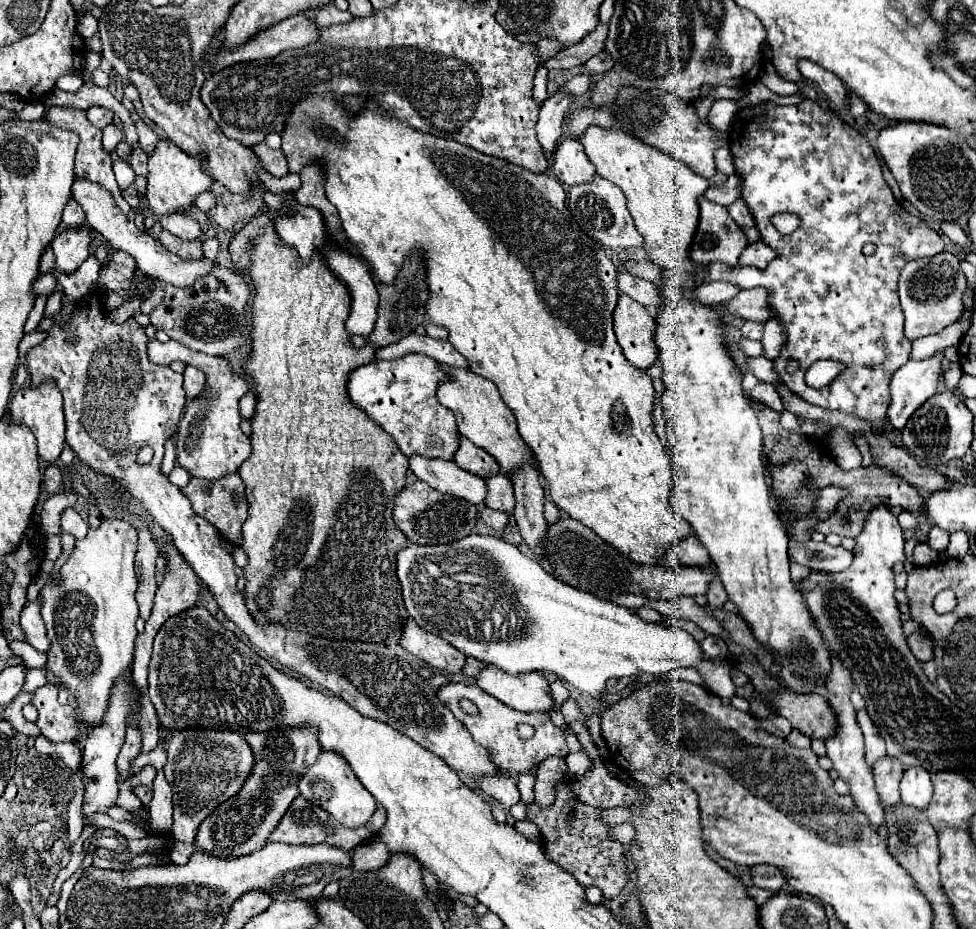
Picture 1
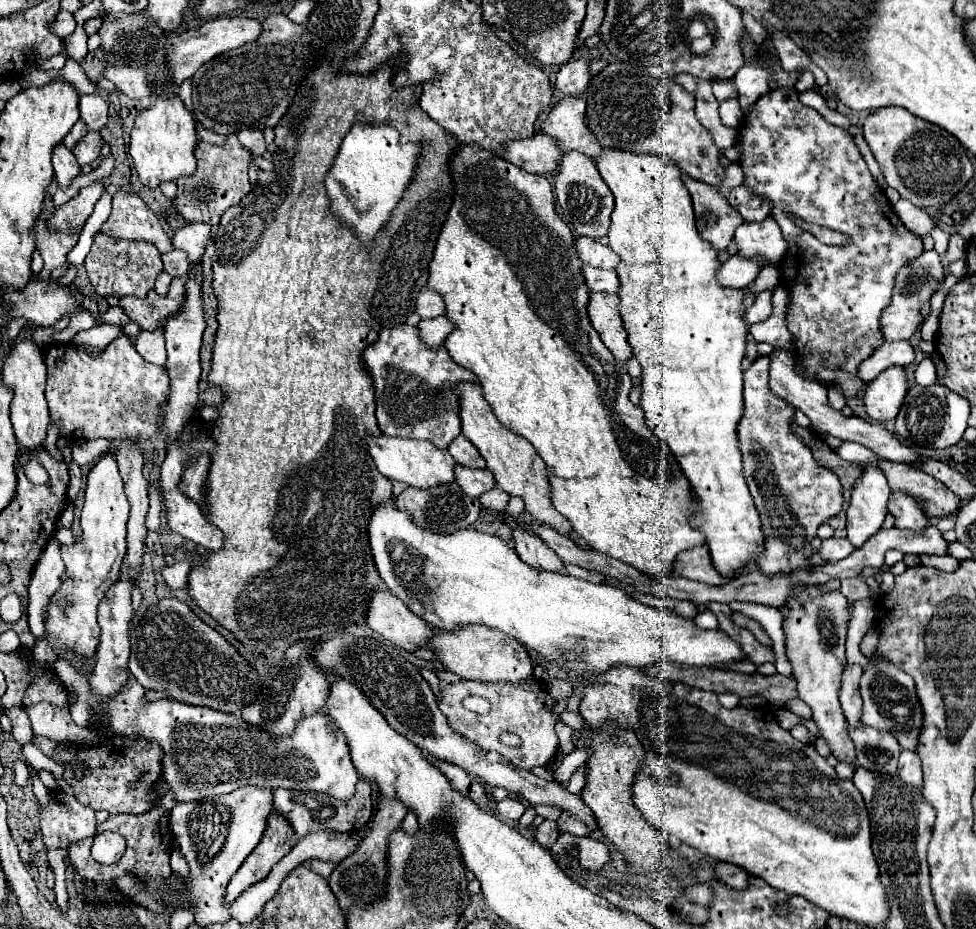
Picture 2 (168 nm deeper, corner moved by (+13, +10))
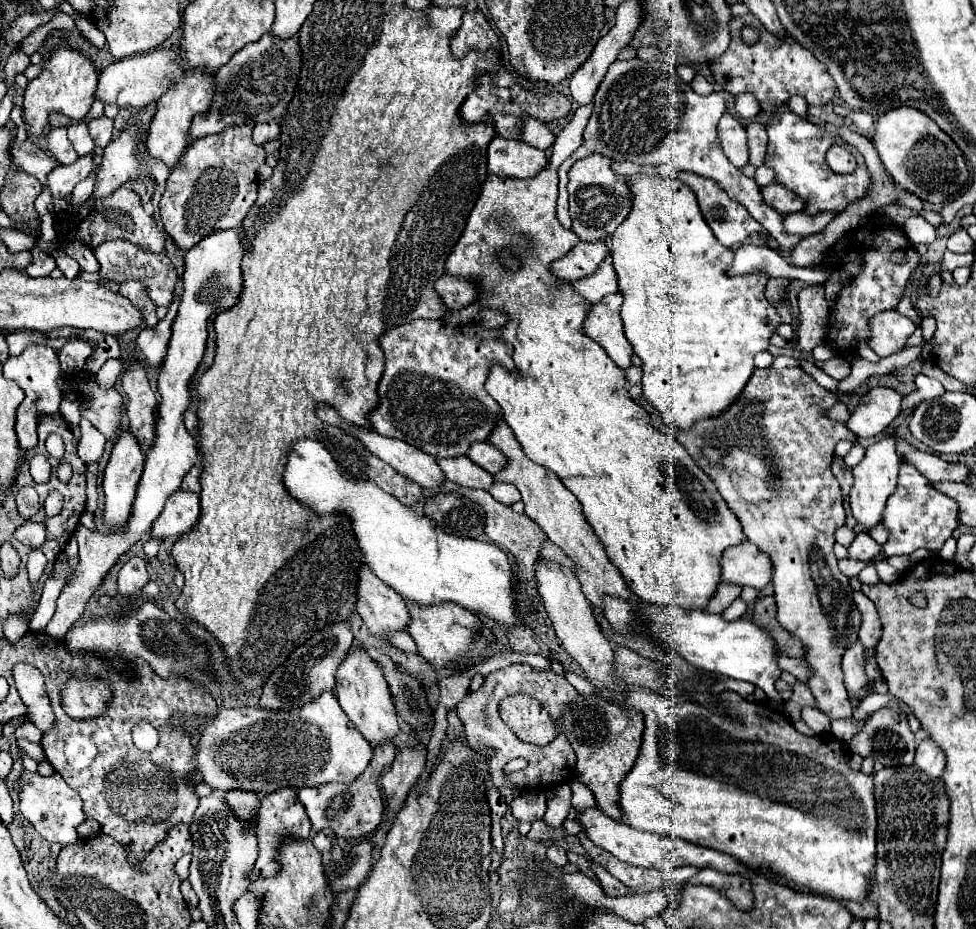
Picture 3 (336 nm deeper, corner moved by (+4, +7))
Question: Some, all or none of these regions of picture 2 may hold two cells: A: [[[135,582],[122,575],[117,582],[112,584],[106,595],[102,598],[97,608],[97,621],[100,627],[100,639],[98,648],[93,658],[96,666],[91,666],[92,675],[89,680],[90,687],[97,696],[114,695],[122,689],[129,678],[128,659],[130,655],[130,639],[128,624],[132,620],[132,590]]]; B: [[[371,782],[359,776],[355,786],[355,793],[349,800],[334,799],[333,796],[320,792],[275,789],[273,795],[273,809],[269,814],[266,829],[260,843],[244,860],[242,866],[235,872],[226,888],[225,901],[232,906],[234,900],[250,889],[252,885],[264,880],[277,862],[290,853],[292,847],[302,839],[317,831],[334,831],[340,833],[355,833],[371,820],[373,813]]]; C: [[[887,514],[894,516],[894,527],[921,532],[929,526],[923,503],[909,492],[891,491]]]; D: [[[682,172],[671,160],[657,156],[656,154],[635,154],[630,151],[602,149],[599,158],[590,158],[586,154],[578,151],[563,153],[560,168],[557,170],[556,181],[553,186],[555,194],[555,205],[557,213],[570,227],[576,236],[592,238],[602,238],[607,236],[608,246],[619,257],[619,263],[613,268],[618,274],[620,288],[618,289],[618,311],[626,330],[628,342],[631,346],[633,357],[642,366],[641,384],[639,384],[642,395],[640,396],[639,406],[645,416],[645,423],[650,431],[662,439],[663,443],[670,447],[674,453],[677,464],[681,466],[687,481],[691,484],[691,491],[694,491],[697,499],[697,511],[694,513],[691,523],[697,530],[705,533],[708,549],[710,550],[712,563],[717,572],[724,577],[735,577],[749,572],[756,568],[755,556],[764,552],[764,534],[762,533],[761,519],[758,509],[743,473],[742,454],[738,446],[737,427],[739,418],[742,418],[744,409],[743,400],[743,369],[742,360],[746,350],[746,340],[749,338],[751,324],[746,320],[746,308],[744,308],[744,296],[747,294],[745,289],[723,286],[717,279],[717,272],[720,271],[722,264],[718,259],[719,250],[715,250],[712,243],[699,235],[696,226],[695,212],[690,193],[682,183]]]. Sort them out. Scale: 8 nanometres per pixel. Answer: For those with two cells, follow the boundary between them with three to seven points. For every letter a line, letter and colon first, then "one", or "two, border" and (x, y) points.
A: one
B: two, border (273, 809), (286, 820), (299, 838)
C: one
D: two, border (595, 159), (595, 167), (614, 198), (607, 235)

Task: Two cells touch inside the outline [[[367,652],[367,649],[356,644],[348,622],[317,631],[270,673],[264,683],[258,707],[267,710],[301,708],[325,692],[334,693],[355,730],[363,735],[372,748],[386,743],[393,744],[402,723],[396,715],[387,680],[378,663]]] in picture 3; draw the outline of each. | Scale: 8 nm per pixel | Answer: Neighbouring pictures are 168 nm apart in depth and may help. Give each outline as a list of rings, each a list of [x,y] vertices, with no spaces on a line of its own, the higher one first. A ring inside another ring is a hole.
[[[348,622],[333,624],[329,627],[325,627],[322,631],[317,631],[311,639],[304,643],[304,645],[297,647],[285,662],[270,673],[267,682],[264,683],[262,695],[258,700],[258,707],[267,710],[290,710],[294,707],[304,707],[305,704],[311,703],[312,700],[319,698],[319,695],[325,692],[336,694],[335,673],[337,672],[339,665],[345,660],[345,656],[348,651],[350,651],[351,646],[354,646],[355,644],[356,642]]]
[[[357,644],[351,646],[345,660],[339,665],[335,673],[335,690],[339,706],[349,721],[353,723],[355,730],[363,735],[363,738],[372,745],[372,748],[376,748],[376,746],[383,746],[386,743],[393,744],[393,739],[397,737],[402,723],[396,715],[387,680],[385,680],[381,668],[378,667],[378,663],[371,659],[367,652],[367,649]]]

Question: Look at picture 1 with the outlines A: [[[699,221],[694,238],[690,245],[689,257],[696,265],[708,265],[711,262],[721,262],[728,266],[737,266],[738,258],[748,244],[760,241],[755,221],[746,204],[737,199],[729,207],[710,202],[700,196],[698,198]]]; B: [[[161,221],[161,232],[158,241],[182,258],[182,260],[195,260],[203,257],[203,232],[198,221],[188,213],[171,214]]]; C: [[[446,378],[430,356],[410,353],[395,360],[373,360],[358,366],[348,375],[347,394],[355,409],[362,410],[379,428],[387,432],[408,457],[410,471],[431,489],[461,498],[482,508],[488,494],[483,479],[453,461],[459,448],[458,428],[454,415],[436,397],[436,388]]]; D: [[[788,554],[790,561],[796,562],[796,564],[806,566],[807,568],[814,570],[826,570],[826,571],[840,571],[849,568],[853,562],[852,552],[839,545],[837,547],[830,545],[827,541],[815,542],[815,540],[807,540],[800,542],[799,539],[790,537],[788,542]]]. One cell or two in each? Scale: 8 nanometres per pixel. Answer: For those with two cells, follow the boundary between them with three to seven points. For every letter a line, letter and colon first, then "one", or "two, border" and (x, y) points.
A: two, border (728, 207), (727, 211), (730, 217), (736, 223), (748, 243)
B: two, border (162, 229), (167, 229), (175, 236), (183, 239), (202, 239)
C: two, border (408, 457), (417, 454), (423, 457), (439, 457), (452, 460)
D: one

